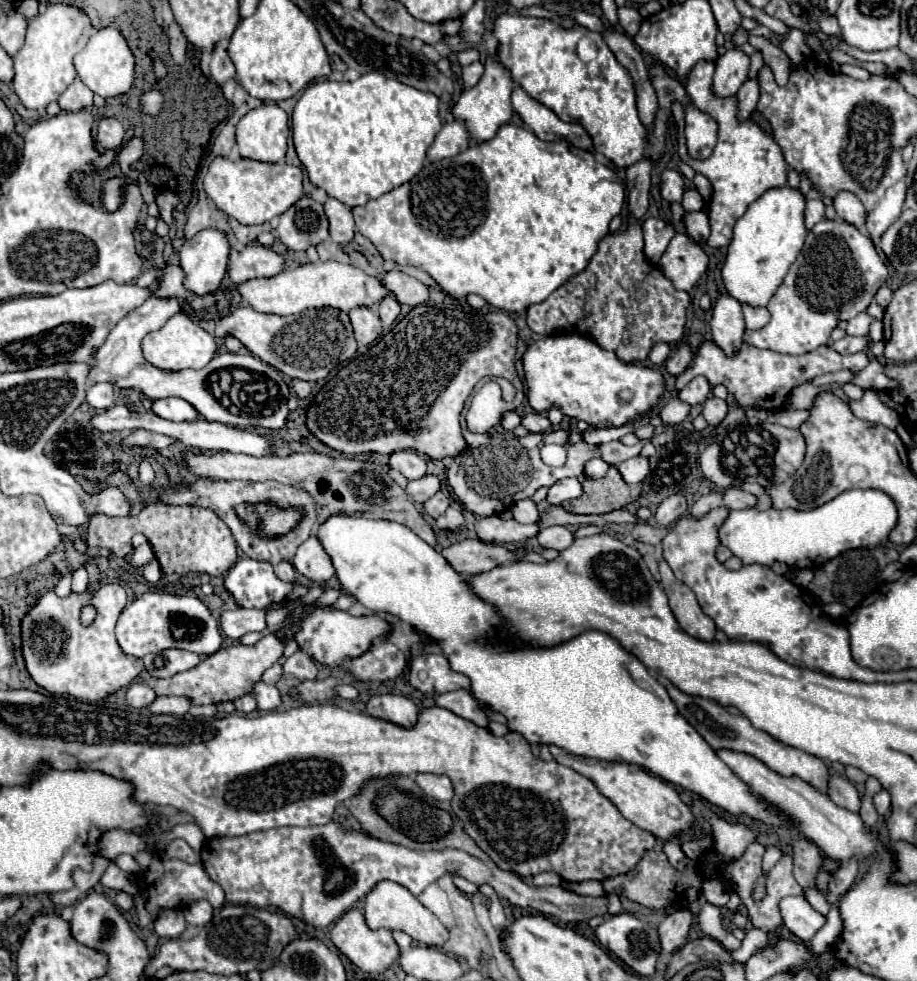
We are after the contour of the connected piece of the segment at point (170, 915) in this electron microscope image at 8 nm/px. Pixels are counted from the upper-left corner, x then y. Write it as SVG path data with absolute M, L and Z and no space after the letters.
M162 909L154 919L154 931L160 937L178 937L186 929L186 919L180 909Z

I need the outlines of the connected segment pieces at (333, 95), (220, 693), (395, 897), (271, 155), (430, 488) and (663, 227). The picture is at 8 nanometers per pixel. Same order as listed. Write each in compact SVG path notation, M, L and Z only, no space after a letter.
M378 71L364 73L356 81L312 83L292 113L292 141L310 181L348 207L366 205L368 199L378 199L418 175L426 159L426 149L432 145L440 127L438 97L434 93L408 87Z
M266 635L254 647L244 647L244 645L222 647L220 651L216 651L216 655L208 655L194 669L178 673L170 679L158 679L154 691L156 691L156 695L188 697L192 701L192 705L234 701L240 695L252 691L252 687L260 681L260 675L282 657L282 651L284 651L284 643L280 643L276 639L276 635Z
M384 881L378 883L364 899L364 915L366 915L366 923L370 929L398 929L408 933L414 941L428 945L428 947L442 947L448 941L448 929L440 923L440 919L428 911L406 887L400 887L398 883L392 881Z
M278 105L248 111L236 125L236 145L244 159L278 163L286 155L288 115Z
M424 475L422 479L410 481L408 487L406 487L406 493L410 495L412 501L424 503L424 501L428 501L438 489L440 489L440 479L438 479L436 475Z
M648 217L642 223L642 231L644 231L644 253L648 255L648 259L652 259L652 263L658 263L670 239L676 235L676 229L662 219Z

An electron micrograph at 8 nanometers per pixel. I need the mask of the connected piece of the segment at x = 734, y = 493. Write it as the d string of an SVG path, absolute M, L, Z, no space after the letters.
M728 487L724 491L724 505L728 509L748 509L748 507L754 507L756 505L756 497L738 489L738 487Z

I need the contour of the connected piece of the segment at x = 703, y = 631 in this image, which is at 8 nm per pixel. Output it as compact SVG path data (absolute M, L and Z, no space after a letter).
M660 561L660 575L662 575L662 585L664 585L664 591L670 599L670 609L676 617L676 621L680 623L680 627L690 635L690 637L696 637L700 641L714 641L714 635L716 635L716 625L712 623L712 619L708 619L698 601L696 601L696 595L684 585L680 583L672 569L668 567L666 561Z

